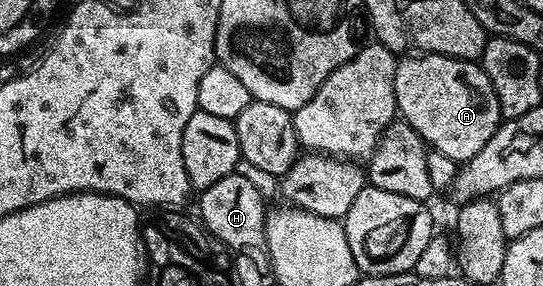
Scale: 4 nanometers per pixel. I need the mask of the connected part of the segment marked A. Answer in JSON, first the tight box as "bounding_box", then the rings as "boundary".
{"bounding_box":[395,53,501,163],"boundary":[[[436,53],[407,55],[396,64],[395,108],[398,116],[408,121],[430,148],[442,151],[449,159],[460,163],[473,159],[473,155],[493,139],[501,124],[497,91],[493,91],[493,83],[489,83],[489,75],[485,75],[482,64]]]}

